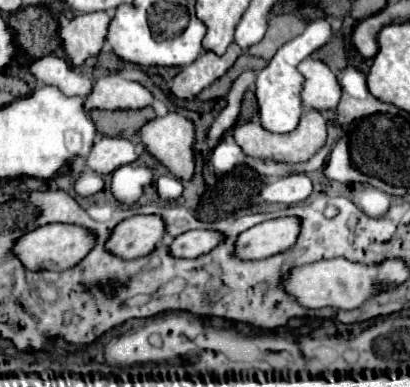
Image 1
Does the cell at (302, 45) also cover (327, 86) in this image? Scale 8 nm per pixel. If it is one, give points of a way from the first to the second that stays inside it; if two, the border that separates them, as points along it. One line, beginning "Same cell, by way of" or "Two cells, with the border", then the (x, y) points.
Two cells, with the border (305, 109), (301, 100), (304, 76), (299, 72), (298, 65), (305, 58), (311, 57)

